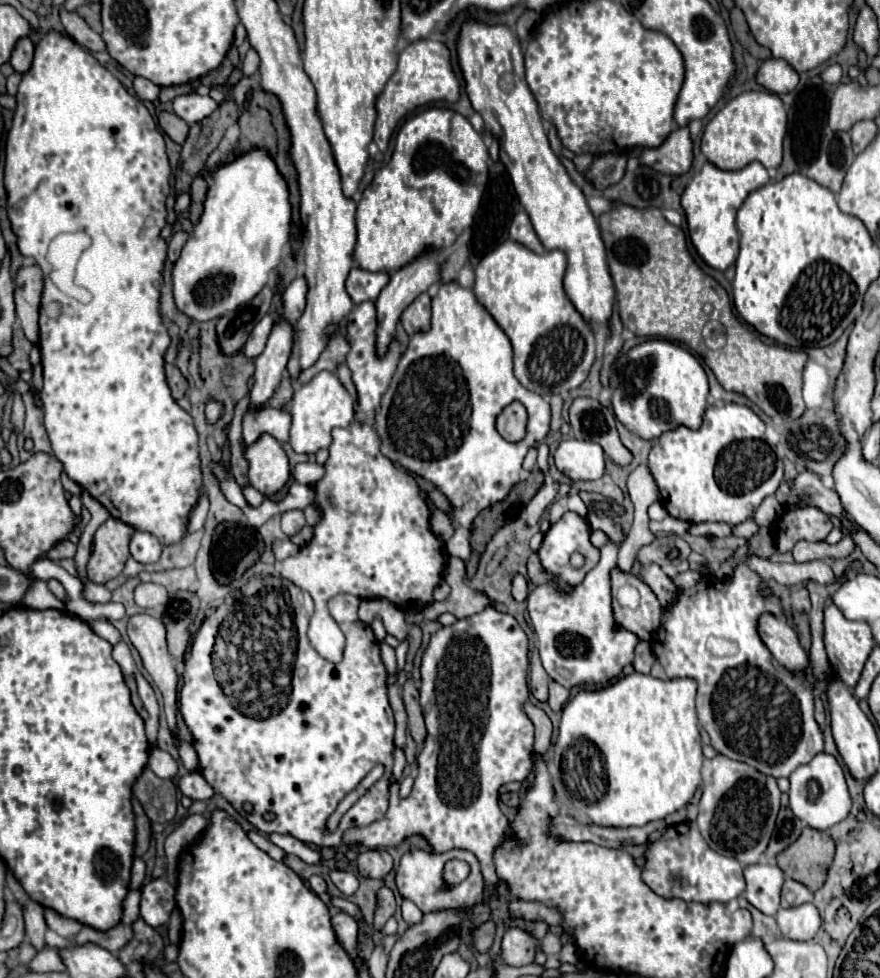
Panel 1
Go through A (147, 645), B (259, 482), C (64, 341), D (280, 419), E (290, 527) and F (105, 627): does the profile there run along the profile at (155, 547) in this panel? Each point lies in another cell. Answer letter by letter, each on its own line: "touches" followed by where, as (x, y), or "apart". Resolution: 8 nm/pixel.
A: apart
B: apart
C: touches (152, 534)
D: apart
E: apart
F: apart

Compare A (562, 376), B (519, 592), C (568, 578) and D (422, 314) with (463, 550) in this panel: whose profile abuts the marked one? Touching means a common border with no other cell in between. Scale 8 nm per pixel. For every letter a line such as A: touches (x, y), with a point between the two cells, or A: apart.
A: touches (509, 341)
B: apart
C: apart
D: touches (429, 320)

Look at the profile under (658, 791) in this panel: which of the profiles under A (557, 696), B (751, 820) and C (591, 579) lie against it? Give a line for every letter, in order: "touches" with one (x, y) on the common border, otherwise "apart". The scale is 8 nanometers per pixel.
A: touches (566, 702)
B: touches (700, 773)
C: touches (599, 685)

